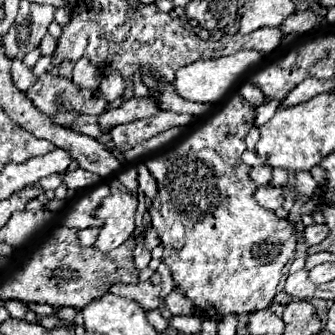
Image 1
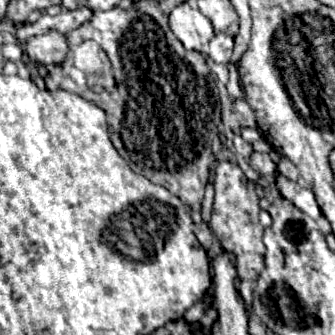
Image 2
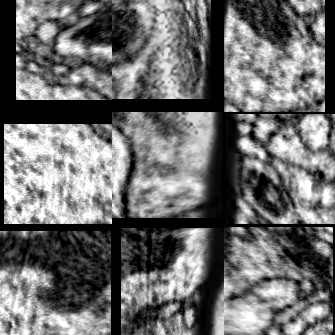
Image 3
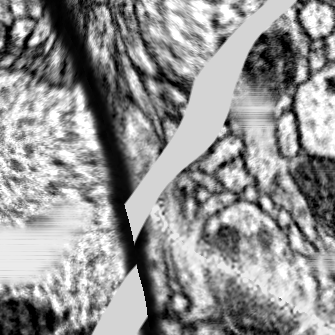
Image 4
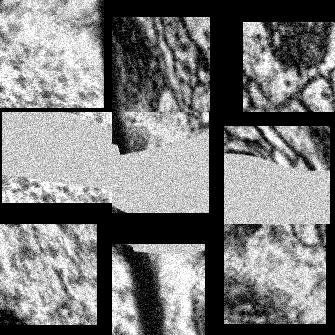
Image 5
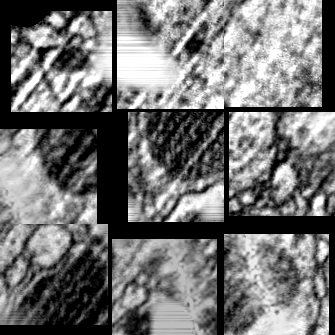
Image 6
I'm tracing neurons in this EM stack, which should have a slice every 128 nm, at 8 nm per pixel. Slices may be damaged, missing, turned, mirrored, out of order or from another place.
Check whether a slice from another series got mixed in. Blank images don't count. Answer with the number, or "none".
1

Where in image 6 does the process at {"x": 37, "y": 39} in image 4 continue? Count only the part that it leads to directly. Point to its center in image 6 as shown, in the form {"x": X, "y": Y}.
{"x": 69, "y": 71}

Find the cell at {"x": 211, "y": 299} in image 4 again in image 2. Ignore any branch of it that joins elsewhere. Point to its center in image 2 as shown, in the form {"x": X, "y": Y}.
{"x": 231, "y": 330}

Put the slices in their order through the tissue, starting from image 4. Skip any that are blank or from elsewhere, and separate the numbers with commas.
4, 5, 2, 6, 3

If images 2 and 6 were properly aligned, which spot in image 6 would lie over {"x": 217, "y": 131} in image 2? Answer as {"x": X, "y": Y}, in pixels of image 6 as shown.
{"x": 142, "y": 132}

